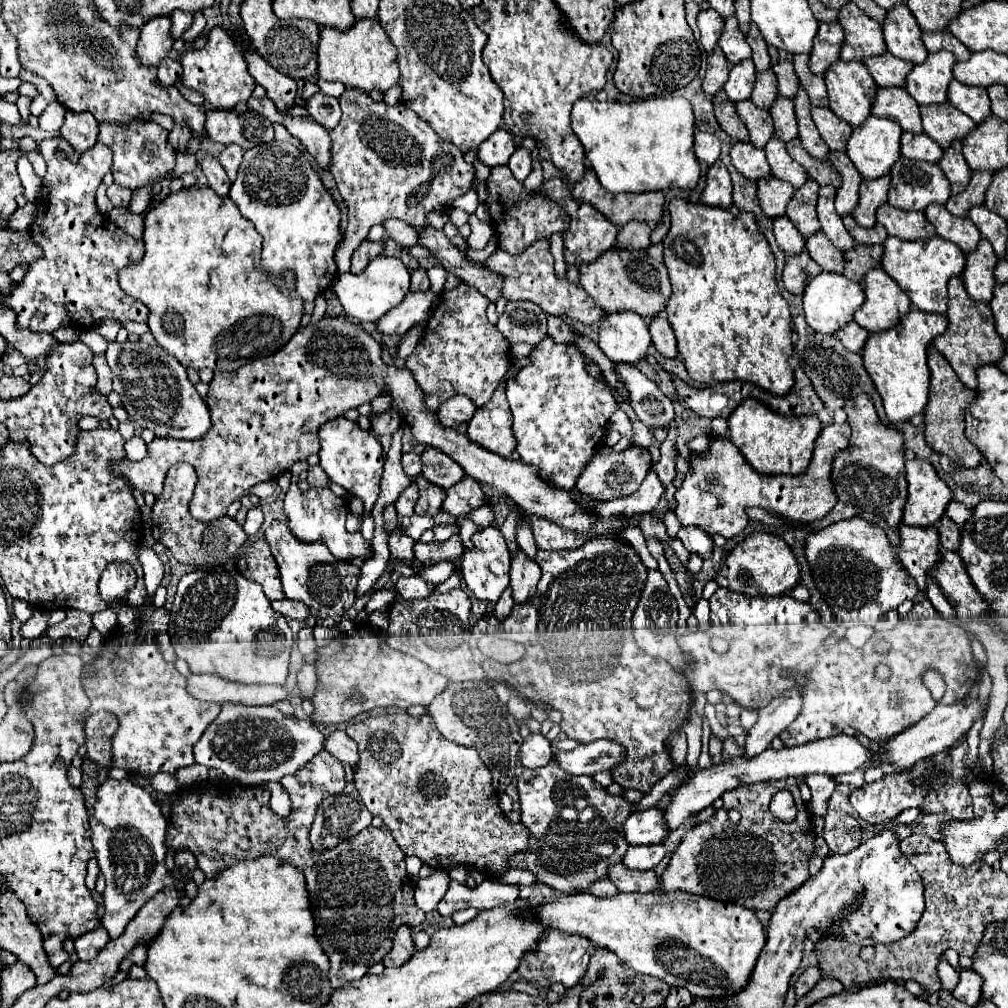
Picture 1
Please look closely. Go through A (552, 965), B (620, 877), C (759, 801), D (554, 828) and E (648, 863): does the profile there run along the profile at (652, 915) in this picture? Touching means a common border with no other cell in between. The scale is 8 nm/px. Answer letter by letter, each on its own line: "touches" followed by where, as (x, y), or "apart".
A: touches (574, 934)
B: touches (637, 891)
C: touches (707, 897)
D: touches (569, 893)
E: apart

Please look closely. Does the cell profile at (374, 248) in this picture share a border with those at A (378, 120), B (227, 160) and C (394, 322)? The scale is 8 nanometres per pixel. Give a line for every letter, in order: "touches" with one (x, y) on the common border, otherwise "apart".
A: touches (352, 253)
B: apart
C: apart

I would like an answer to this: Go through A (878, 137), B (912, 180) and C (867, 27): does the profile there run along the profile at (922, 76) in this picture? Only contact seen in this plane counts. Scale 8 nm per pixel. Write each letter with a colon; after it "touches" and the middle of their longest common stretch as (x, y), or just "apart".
A: apart
B: apart
C: apart

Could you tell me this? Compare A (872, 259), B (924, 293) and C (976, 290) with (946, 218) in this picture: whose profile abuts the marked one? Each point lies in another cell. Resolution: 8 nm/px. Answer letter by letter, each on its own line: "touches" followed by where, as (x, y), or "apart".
A: apart
B: touches (952, 242)
C: touches (975, 248)

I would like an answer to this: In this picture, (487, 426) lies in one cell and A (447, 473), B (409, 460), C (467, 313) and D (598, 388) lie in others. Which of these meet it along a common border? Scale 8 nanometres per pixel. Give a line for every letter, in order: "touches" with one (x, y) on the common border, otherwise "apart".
A: apart
B: apart
C: touches (494, 391)
D: touches (510, 409)

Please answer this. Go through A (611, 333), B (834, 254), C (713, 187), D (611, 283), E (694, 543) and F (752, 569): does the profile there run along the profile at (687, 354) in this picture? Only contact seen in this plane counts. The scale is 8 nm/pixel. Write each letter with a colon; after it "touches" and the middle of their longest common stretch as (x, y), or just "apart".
A: apart
B: apart
C: touches (713, 206)
D: touches (670, 284)
E: apart
F: apart

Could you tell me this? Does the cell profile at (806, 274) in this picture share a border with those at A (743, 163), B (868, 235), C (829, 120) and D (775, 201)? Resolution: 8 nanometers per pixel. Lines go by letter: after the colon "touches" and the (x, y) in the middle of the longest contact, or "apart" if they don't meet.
A: apart
B: apart
C: apart
D: apart

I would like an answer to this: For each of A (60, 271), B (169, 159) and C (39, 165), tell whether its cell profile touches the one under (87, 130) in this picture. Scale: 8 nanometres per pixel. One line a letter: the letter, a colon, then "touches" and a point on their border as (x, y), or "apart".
A: touches (74, 147)
B: touches (98, 132)
C: apart

